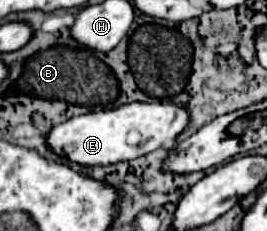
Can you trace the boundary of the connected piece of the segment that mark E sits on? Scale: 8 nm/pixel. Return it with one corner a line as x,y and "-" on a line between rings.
133,102
133,104
123,104
107,110
73,116
57,124
55,128
51,128
47,136
47,146
55,154
65,156
79,166
89,166
89,168
111,166
153,152
163,144
175,140
177,134
187,126
187,122
189,122
189,114
185,112
185,108
173,102
167,104

